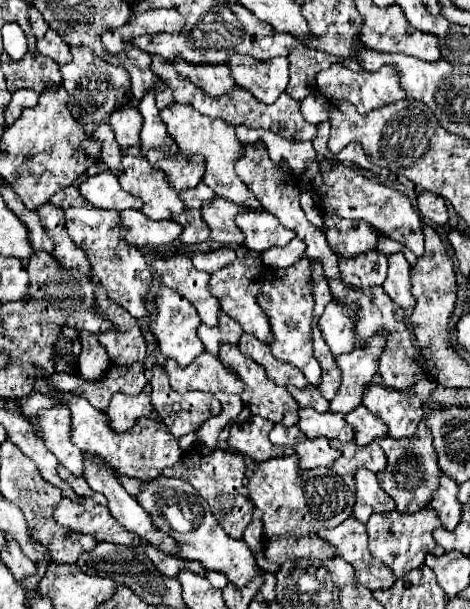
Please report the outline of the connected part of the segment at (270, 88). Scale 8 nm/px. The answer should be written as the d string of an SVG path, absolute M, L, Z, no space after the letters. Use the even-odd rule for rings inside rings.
M233 56L227 62L233 80L247 88L259 102L273 104L279 94L285 92L289 82L289 62L287 58L255 60L249 56Z

